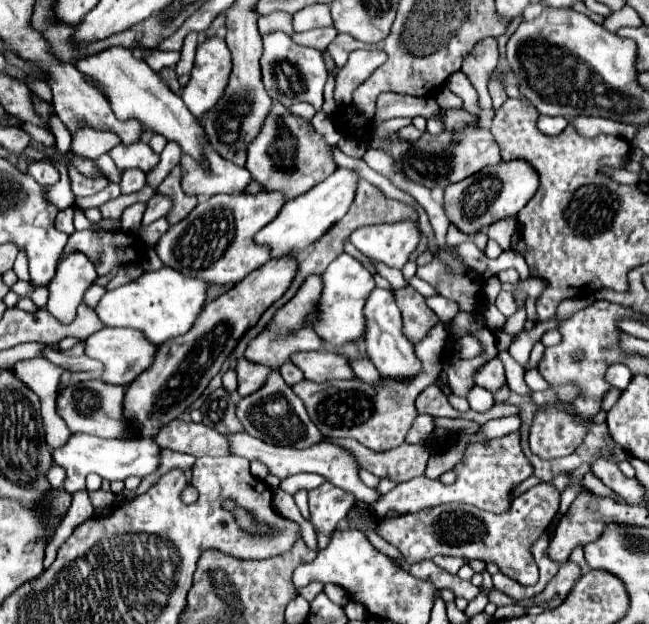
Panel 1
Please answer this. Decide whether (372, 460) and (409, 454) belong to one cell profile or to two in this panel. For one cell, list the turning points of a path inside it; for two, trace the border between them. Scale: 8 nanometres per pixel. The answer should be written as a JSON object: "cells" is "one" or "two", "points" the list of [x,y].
{"cells":"one","points":[[391,459]]}

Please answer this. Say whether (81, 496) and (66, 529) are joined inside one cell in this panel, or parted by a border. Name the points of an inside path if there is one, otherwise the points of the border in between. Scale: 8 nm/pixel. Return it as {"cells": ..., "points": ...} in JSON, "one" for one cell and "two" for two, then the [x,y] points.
{"cells":"one","points":[[74,513]]}

